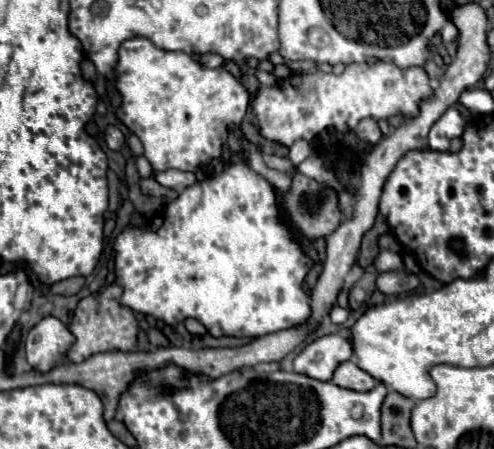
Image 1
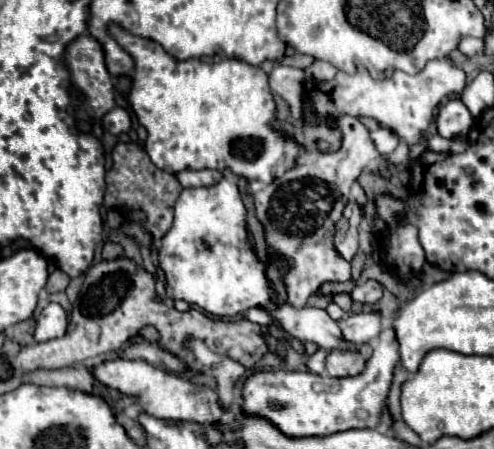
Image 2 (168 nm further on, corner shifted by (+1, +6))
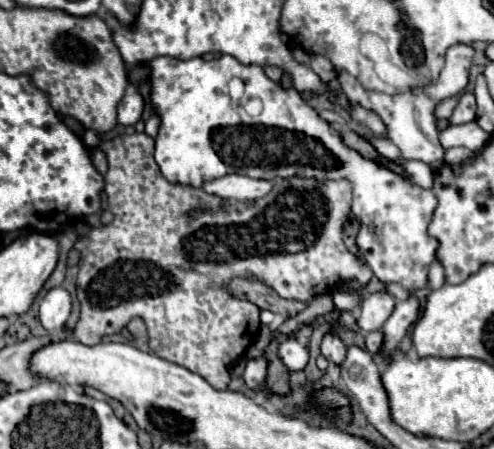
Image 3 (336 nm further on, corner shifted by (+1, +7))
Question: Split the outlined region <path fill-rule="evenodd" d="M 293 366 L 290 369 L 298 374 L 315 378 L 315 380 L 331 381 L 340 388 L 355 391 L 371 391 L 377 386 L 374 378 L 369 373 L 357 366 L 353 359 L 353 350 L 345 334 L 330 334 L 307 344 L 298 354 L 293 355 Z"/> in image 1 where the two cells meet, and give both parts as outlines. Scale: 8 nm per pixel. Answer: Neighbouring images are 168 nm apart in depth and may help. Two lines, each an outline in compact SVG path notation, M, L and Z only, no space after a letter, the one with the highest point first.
M330 334L313 340L291 359L295 359L290 366L292 371L331 381L339 364L353 359L353 350L345 334Z
M354 359L339 364L339 367L333 373L331 382L340 386L340 388L355 391L371 391L372 388L377 386L375 379L365 372L365 370L359 368Z

